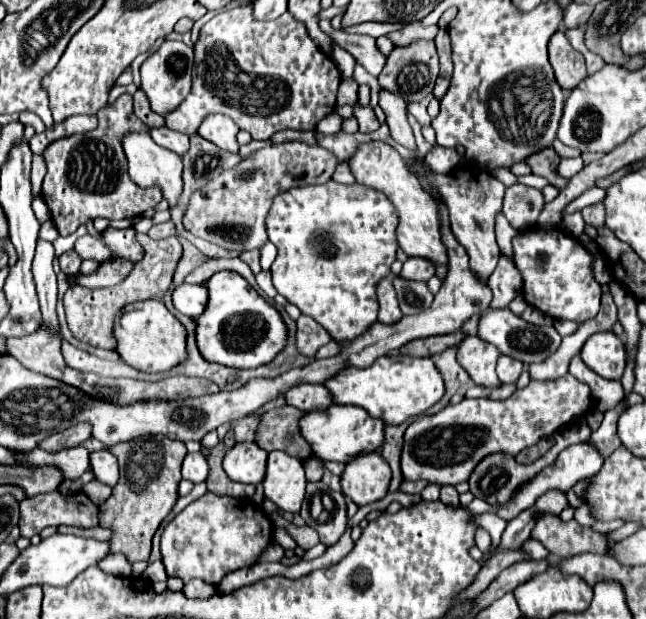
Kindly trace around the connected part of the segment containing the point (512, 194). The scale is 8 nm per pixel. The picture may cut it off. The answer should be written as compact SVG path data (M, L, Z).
M513 184L505 190L503 212L515 230L533 228L533 224L537 224L539 214L543 212L543 206L545 198L537 188Z

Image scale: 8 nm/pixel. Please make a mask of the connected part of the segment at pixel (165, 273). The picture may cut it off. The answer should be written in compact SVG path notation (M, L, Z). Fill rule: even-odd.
M141 234L139 240L145 248L145 256L141 262L133 264L133 270L119 284L109 286L109 288L75 286L65 292L63 302L65 302L65 312L67 312L67 324L77 340L87 342L91 346L105 348L105 350L115 350L117 344L113 340L113 320L117 318L121 308L125 308L125 304L133 304L139 300L163 298L169 292L175 268L181 260L183 246L177 240L167 240L167 242L159 244L159 246L163 246L163 248L159 248L157 242L153 242L147 234Z

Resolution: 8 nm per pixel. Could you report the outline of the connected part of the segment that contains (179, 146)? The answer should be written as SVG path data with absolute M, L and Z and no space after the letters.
M167 126L153 128L153 130L151 130L151 138L153 138L159 146L163 146L163 148L167 148L167 150L179 154L179 156L183 156L183 154L189 150L189 136L185 136L185 134L181 134L181 132L173 132L173 130L167 128Z

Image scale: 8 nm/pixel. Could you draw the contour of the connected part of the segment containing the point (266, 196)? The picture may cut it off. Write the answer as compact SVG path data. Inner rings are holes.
M301 142L271 144L253 152L241 164L231 170L225 170L207 186L197 190L189 202L189 208L183 216L185 228L199 238L205 238L213 244L219 244L229 250L245 252L261 248L267 242L265 218L273 204L273 198L281 192L279 184L283 176L293 176L293 180L307 184L325 184L335 172L335 156L321 146L307 146ZM235 226L243 226L245 232L235 232Z

